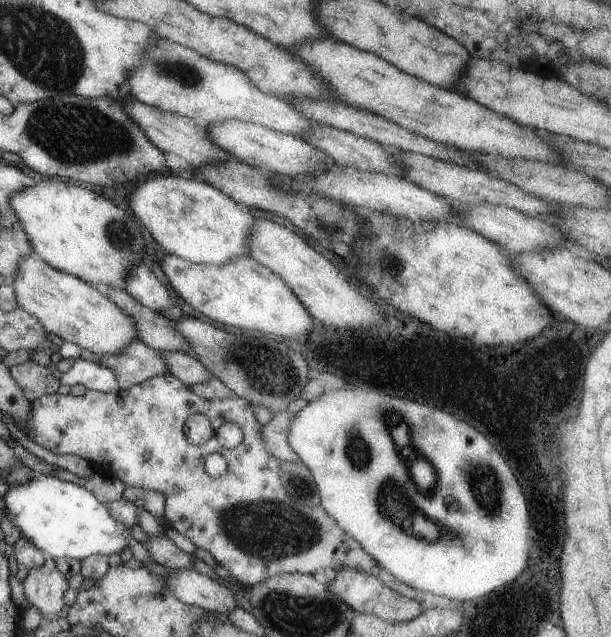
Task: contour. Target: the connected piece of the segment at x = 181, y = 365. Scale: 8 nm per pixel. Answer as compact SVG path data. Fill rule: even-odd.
M183 350L158 351L162 361L166 364L167 373L171 373L186 387L197 384L211 378L210 372L188 353Z

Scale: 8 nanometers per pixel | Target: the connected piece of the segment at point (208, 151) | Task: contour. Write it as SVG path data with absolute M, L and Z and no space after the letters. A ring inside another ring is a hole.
M127 101L122 109L131 117L131 120L134 120L142 128L144 135L151 141L151 144L154 144L160 151L173 152L173 154L181 156L192 169L197 170L205 163L232 159L224 150L209 140L206 133L207 128L198 120L194 121L192 118L177 113L162 111L139 101Z

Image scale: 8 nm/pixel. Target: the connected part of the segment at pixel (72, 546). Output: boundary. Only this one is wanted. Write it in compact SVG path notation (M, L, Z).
M35 475L22 484L9 485L4 499L4 514L26 538L47 558L83 560L89 555L104 557L119 553L127 547L129 527L117 522L104 503L97 502L89 491L73 483L46 475Z

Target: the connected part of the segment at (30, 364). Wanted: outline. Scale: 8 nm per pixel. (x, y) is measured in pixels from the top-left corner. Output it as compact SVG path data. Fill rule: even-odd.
M30 358L8 369L28 401L32 401L42 394L53 394L60 385L60 382L53 377L47 366L39 365Z

